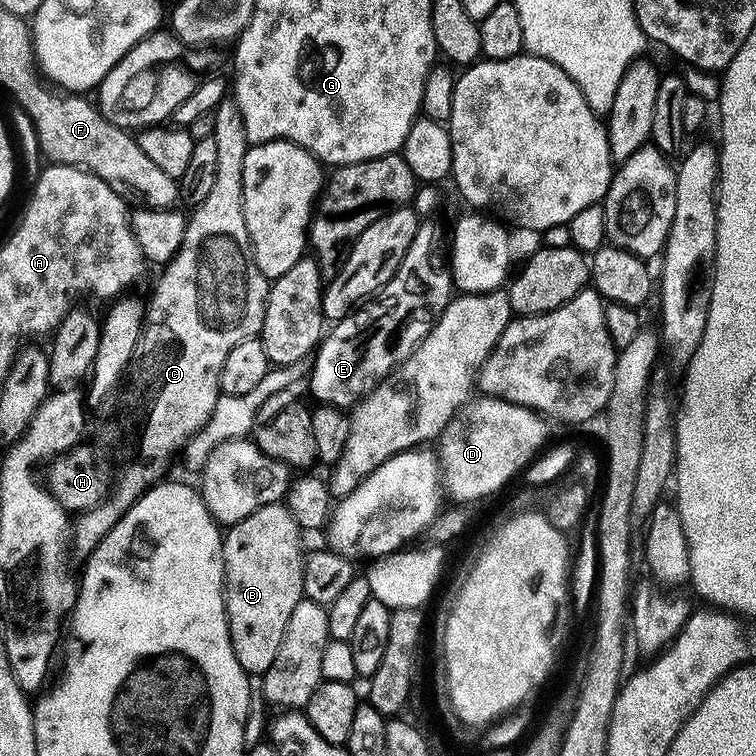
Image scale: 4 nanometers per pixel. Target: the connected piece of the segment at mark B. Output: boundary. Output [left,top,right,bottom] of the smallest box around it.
[224,503,306,676]

